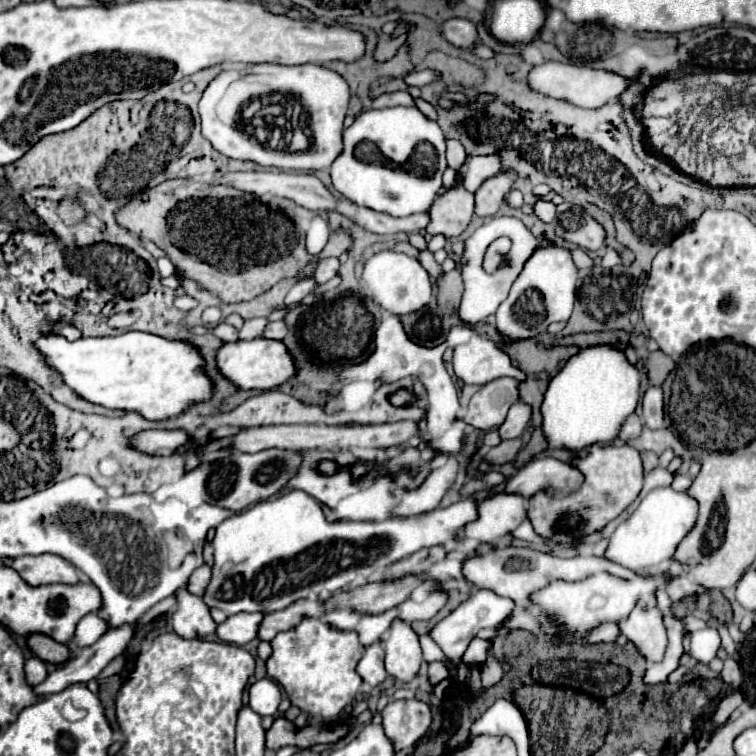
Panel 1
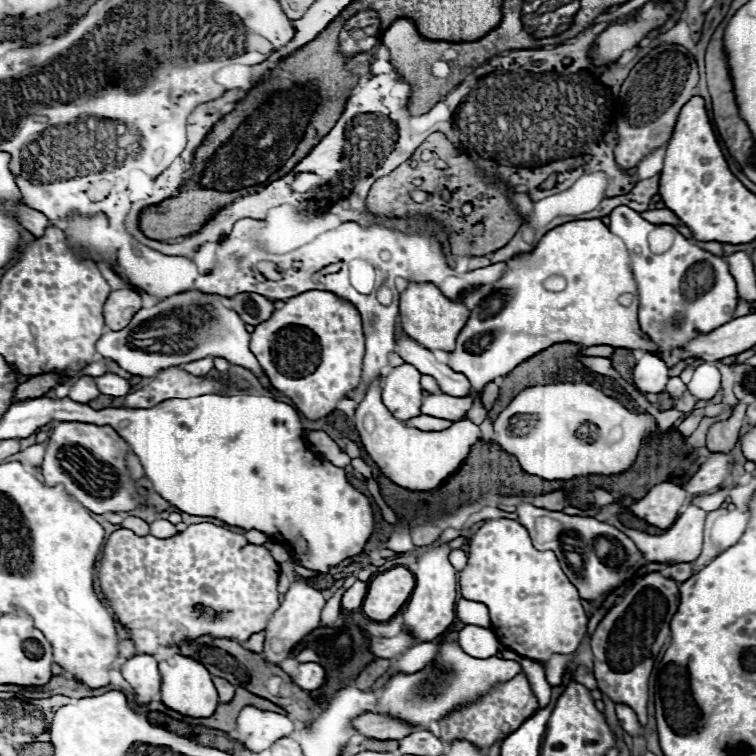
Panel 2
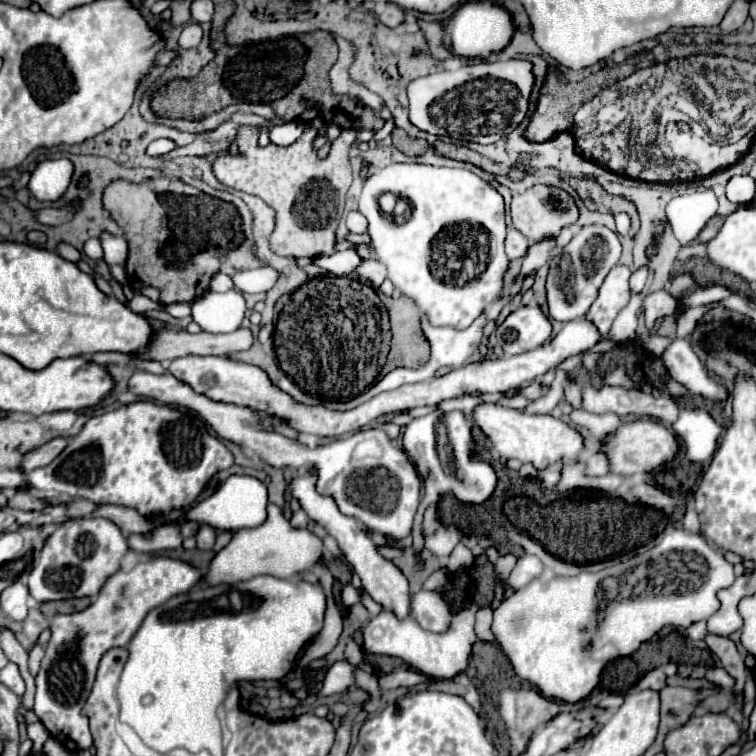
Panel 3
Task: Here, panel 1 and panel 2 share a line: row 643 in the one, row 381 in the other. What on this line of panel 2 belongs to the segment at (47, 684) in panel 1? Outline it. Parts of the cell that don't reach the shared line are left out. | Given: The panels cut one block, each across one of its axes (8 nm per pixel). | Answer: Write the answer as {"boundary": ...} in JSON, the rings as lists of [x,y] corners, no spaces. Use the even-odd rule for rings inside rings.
{"boundary":[[[116,374],[98,376],[96,384],[98,384],[100,392],[108,394],[108,396],[126,396],[126,394],[130,394],[130,382],[122,376],[116,376]]]}

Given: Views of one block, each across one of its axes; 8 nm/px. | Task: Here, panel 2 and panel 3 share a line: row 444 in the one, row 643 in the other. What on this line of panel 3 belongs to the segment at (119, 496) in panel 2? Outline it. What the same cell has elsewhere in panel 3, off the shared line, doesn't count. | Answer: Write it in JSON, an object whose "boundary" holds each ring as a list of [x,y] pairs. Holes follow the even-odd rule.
{"boundary":[[[154,556],[138,562],[132,570],[118,570],[112,574],[92,604],[80,612],[54,614],[50,622],[50,640],[42,658],[42,668],[36,676],[36,698],[34,712],[40,722],[48,728],[68,750],[84,750],[92,746],[92,734],[88,730],[88,718],[82,716],[84,702],[92,690],[96,670],[104,652],[116,646],[126,646],[138,632],[146,614],[172,596],[184,594],[204,582],[204,572],[174,558]]]}

